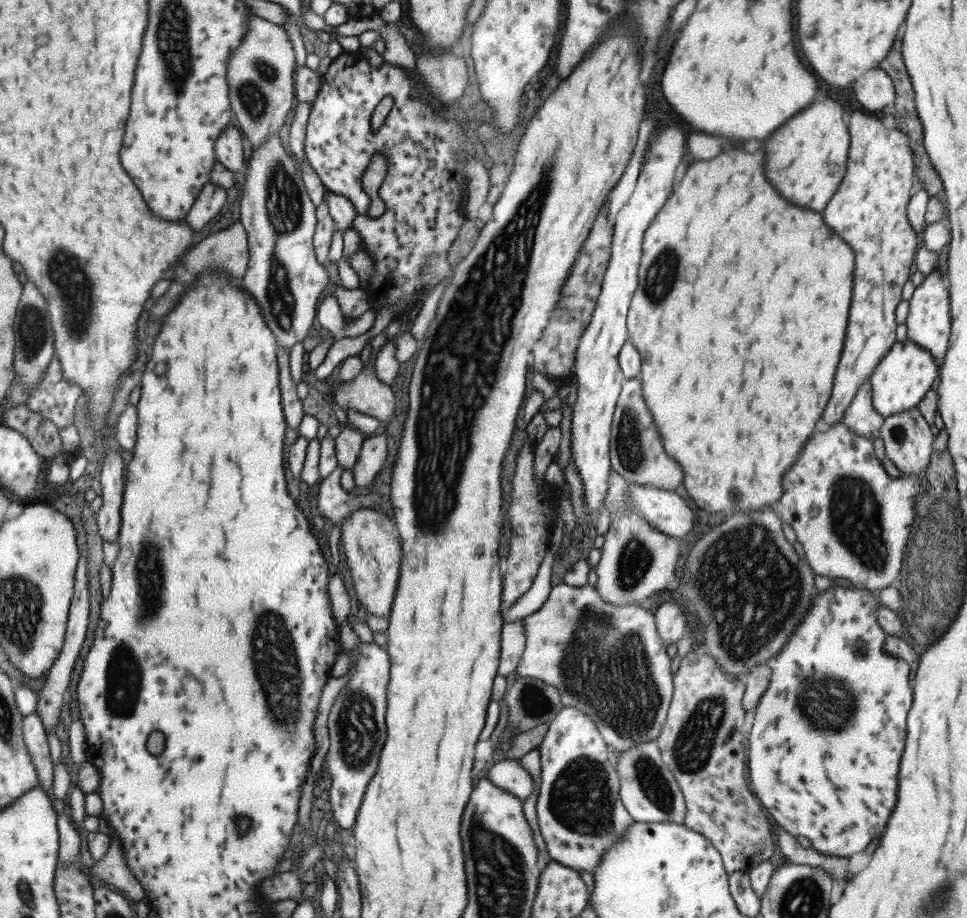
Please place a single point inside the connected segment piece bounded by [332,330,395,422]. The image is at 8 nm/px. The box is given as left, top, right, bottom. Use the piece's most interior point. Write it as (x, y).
(365, 393)

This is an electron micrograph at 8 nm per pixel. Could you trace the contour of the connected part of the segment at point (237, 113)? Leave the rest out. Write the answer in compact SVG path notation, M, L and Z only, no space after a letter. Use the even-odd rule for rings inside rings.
M251 15L246 33L226 62L227 98L233 123L247 136L252 148L278 133L293 104L295 59L289 37L278 24Z

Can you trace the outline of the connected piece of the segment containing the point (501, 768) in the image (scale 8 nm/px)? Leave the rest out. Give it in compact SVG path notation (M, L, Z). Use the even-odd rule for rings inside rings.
M502 759L488 767L487 780L495 787L525 800L533 791L533 781L529 773L517 763L517 759Z

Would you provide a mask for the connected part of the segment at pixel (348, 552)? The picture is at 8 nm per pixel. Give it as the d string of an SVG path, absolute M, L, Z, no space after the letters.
M355 506L339 524L341 547L349 565L355 596L367 612L386 618L389 614L399 576L400 538L394 524L371 507Z

